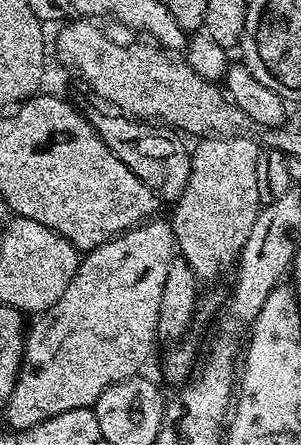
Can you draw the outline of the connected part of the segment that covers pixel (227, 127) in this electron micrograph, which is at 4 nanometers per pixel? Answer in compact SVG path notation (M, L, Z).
M88 18L65 23L61 27L65 28L56 36L56 56L88 83L89 90L98 99L113 104L117 113L145 122L159 122L195 138L253 131L252 120L228 99L221 85L194 74L183 55L170 52L155 42L119 44L103 36L92 24L95 23Z

